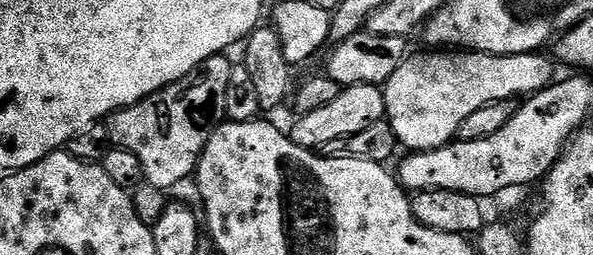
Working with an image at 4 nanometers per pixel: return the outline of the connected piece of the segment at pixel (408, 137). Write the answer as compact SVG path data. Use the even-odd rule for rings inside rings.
M427 52L431 54L419 54L408 57L407 61L401 64L401 68L397 68L397 72L393 72L393 76L389 76L389 80L382 87L385 96L385 108L387 109L386 121L391 123L393 132L395 133L398 145L400 147L408 146L406 149L411 152L421 150L436 150L442 146L448 145L456 141L461 124L465 124L465 120L469 120L469 116L473 116L473 112L477 112L477 108L485 108L485 104L490 102L510 102L518 99L518 94L522 96L530 96L536 90L544 90L545 87L556 81L555 74L556 63L550 57L546 58L546 53L532 52L530 54L477 54L474 52Z

